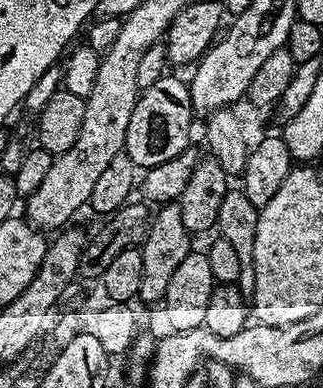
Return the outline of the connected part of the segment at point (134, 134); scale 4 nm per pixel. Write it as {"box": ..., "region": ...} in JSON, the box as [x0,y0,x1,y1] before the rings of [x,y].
{"box":[123,75,194,170],"region":[[[171,75],[160,77],[158,83],[150,83],[150,87],[146,87],[137,96],[134,111],[130,111],[130,124],[126,127],[123,152],[128,153],[141,170],[158,167],[158,163],[174,159],[174,155],[189,148],[192,117],[194,118],[194,110],[189,86]]]}

